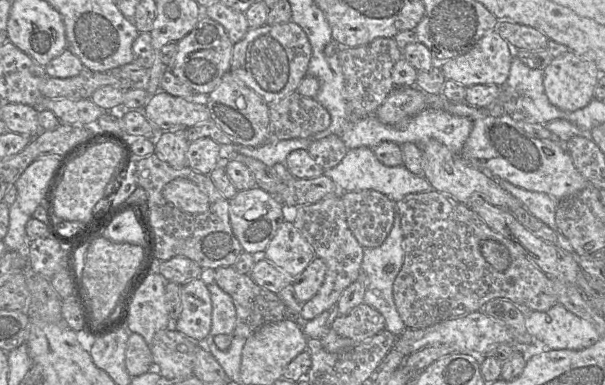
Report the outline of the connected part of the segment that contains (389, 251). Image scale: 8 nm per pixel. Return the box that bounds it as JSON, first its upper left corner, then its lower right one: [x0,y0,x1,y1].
[356,212,406,336]

